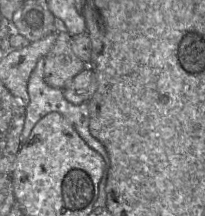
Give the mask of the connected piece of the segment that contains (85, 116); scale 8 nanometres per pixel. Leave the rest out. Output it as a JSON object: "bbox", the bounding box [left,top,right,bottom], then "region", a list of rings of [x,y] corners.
{"bbox":[43,101,109,170],"region":[[[88,101],[74,106],[68,105],[46,105],[43,107],[48,114],[50,112],[58,112],[62,114],[75,128],[79,136],[86,142],[86,144],[99,153],[104,162],[105,170],[109,166],[109,157],[104,146],[94,138],[89,131],[89,105]]]}

